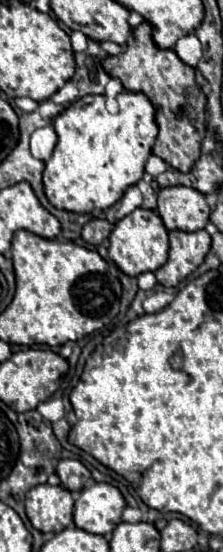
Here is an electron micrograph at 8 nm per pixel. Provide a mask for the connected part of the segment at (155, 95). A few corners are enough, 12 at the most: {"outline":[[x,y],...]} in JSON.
{"outline":[[133,29],[101,67],[157,111],[153,153],[187,173],[201,155],[195,69]]}

